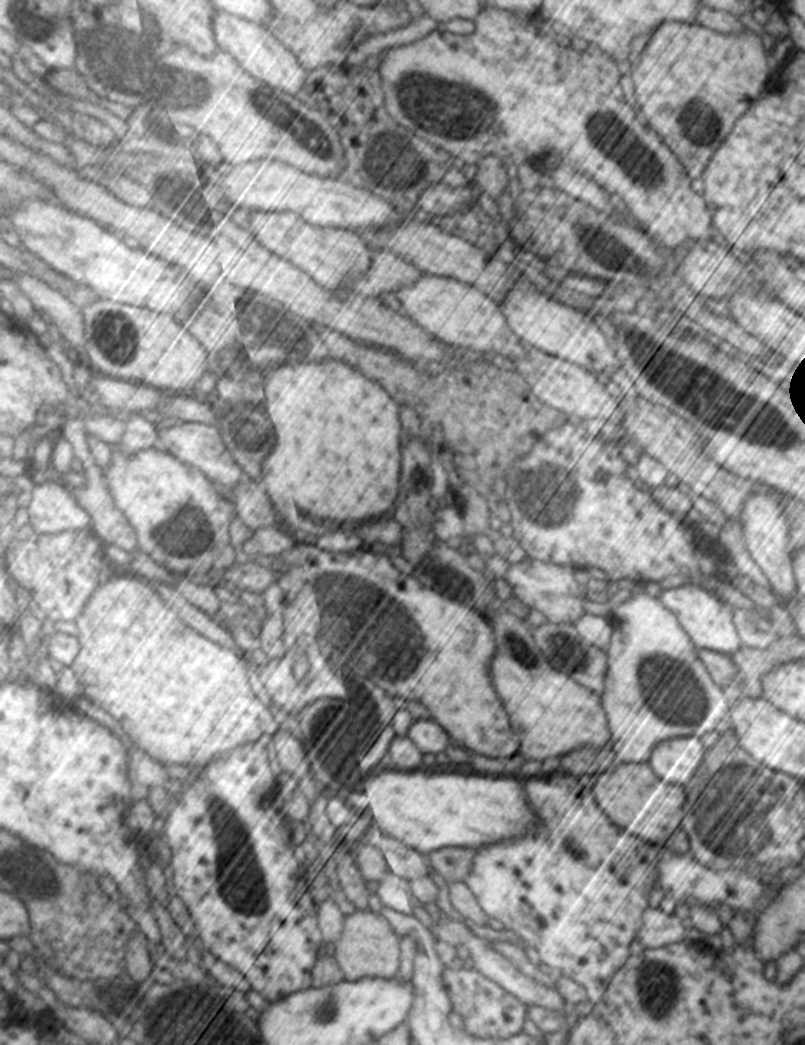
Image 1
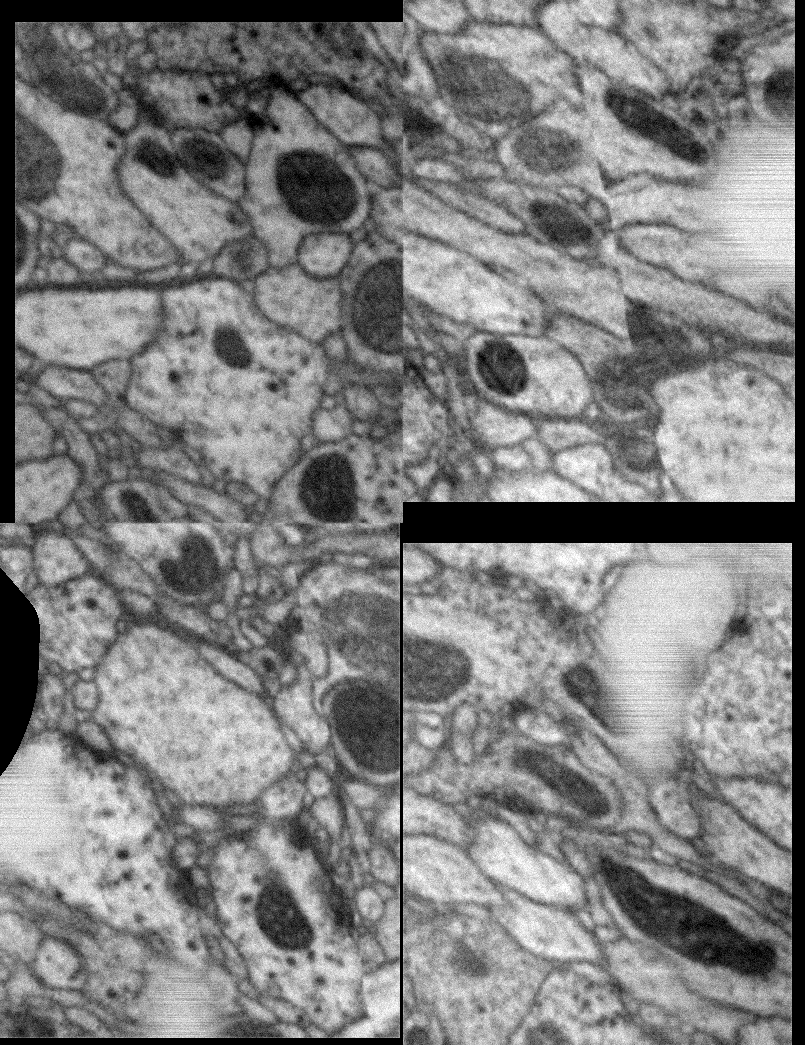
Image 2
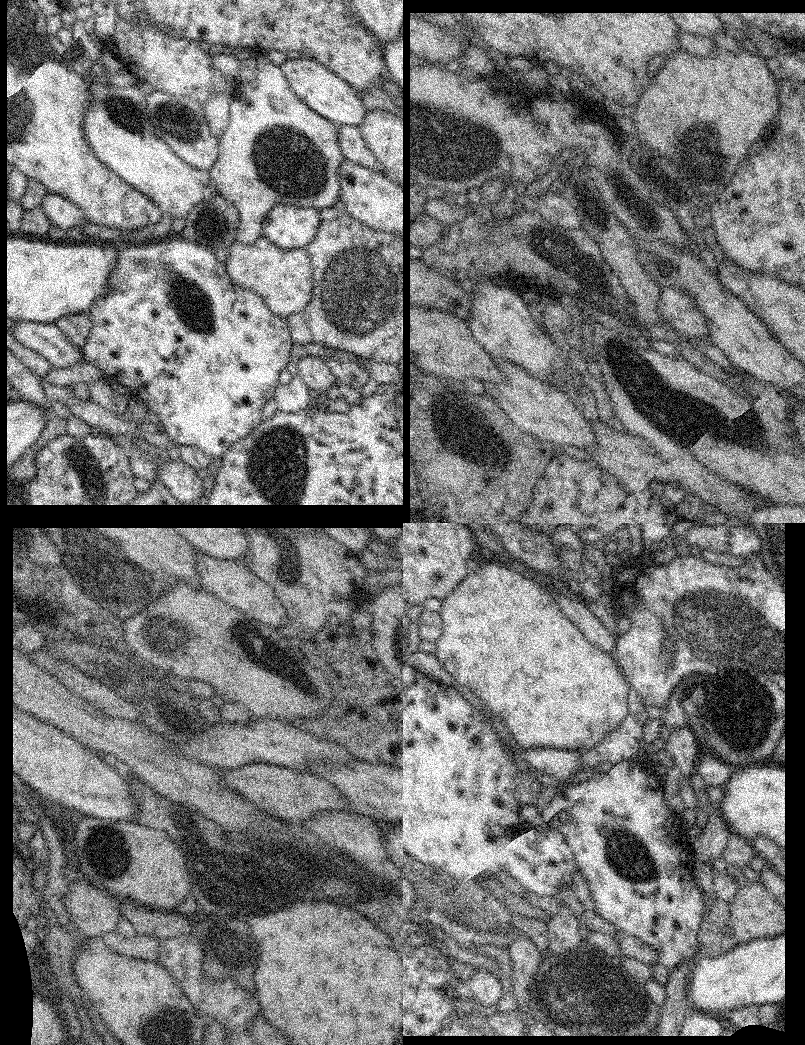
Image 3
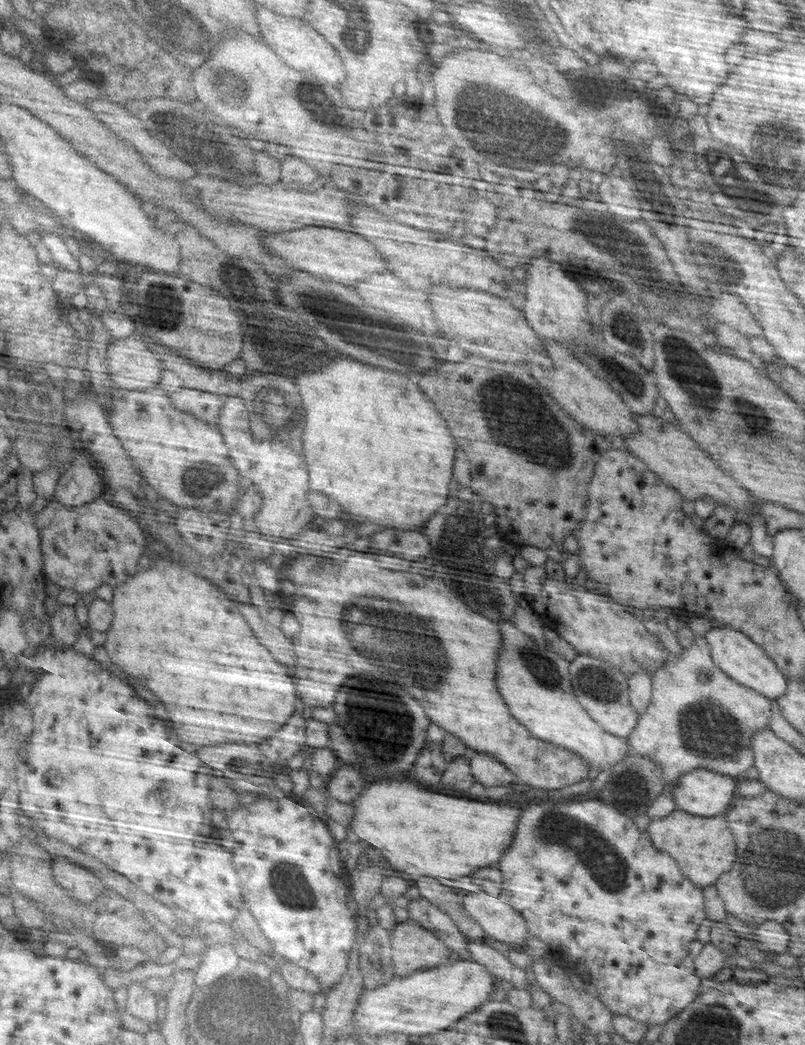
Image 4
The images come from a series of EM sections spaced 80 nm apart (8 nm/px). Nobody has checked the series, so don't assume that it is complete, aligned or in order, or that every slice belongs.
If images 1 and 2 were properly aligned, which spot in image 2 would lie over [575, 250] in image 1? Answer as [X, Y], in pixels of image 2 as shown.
[558, 800]

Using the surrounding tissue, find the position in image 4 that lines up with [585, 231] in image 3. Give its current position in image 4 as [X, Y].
[652, 228]

